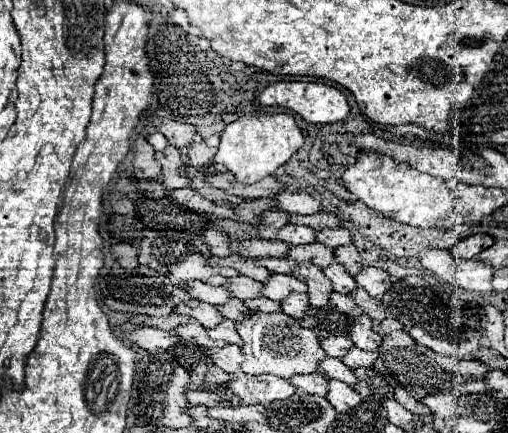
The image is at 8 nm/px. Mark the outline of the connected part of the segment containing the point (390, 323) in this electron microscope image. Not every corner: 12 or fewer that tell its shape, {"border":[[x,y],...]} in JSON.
{"border":[[397,319],[373,321],[373,331],[387,335],[389,331],[401,329]]}

